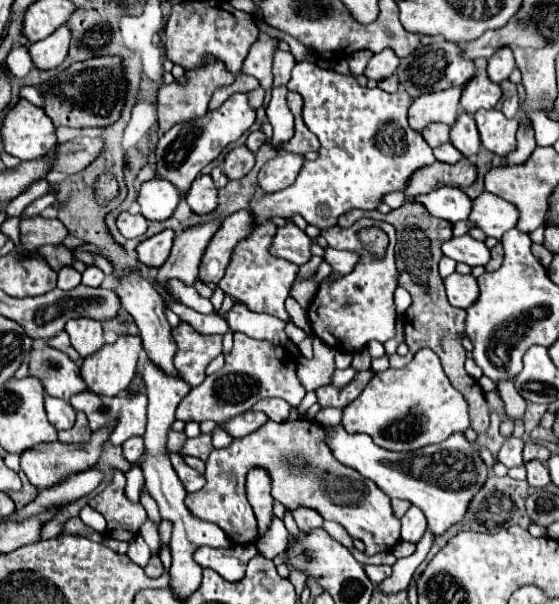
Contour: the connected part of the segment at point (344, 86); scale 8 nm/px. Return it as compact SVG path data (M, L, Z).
M298 62L292 70L292 78L288 82L288 90L296 90L304 98L302 120L310 132L314 132L320 140L320 152L314 162L304 162L296 182L274 194L260 194L250 198L248 210L256 224L270 220L274 216L292 220L292 216L300 214L308 224L328 230L336 226L338 218L354 208L360 210L376 210L382 204L382 198L390 192L404 192L412 174L424 166L436 162L432 148L424 144L424 138L418 132L408 128L408 108L412 98L404 92L388 94L380 88L362 88L356 78L338 74L334 70L322 70L312 62Z

